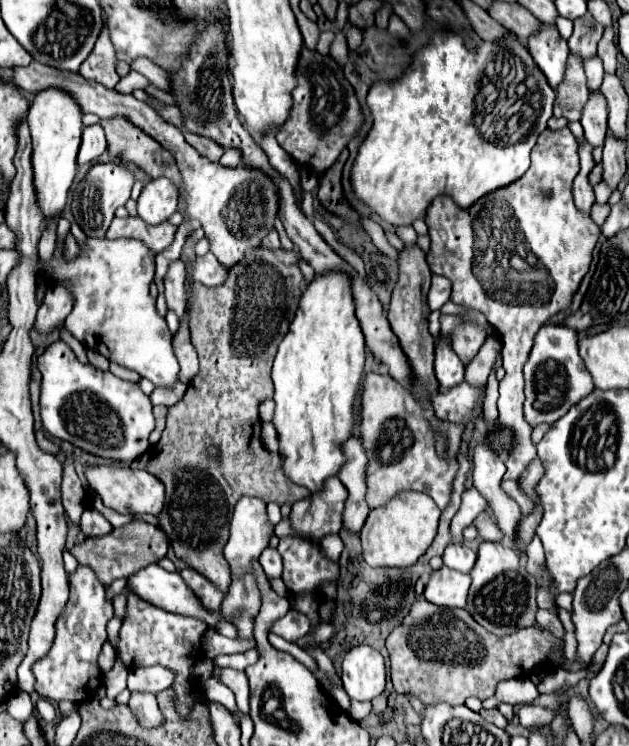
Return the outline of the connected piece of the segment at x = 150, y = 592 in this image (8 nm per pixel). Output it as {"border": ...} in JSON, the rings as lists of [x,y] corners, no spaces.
{"border":[[[158,564],[146,566],[142,568],[138,574],[128,578],[128,586],[146,602],[166,610],[166,612],[174,612],[174,614],[184,614],[184,616],[192,616],[198,620],[204,620],[208,624],[208,628],[216,630],[216,626],[220,622],[226,622],[226,616],[222,614],[222,610],[218,612],[206,612],[206,608],[202,608],[202,602],[198,600],[198,596],[194,596],[194,592],[190,592],[190,588],[184,584],[182,576],[178,572],[168,572],[164,568],[160,568]]]}

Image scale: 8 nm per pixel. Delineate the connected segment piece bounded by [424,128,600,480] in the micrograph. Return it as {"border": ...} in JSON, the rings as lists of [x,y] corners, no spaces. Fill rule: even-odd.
{"border":[[[546,128],[546,130],[538,136],[536,146],[532,148],[532,164],[530,164],[526,176],[522,176],[522,180],[516,180],[514,184],[508,184],[508,186],[502,186],[502,188],[496,188],[494,192],[490,192],[490,196],[482,196],[482,200],[474,202],[470,208],[458,208],[458,206],[450,200],[450,196],[436,196],[436,198],[430,202],[430,208],[426,210],[426,218],[424,218],[424,220],[426,220],[426,226],[428,226],[428,234],[430,234],[430,252],[428,252],[428,256],[426,256],[430,270],[432,270],[434,274],[446,276],[446,278],[452,282],[452,296],[450,296],[450,300],[452,300],[454,304],[458,304],[458,306],[462,306],[462,308],[478,310],[480,314],[484,314],[486,320],[498,330],[498,336],[500,336],[500,340],[502,340],[502,356],[504,356],[506,376],[504,376],[504,380],[500,380],[498,412],[500,412],[502,424],[508,426],[508,428],[512,428],[514,440],[516,440],[516,446],[514,446],[512,454],[510,454],[508,460],[504,462],[506,468],[508,468],[506,474],[504,474],[504,480],[508,480],[508,478],[518,480],[520,474],[528,468],[528,464],[536,458],[536,446],[534,446],[532,440],[530,440],[532,426],[530,426],[530,424],[524,420],[524,416],[522,416],[522,404],[524,404],[524,378],[522,378],[522,368],[524,368],[524,364],[526,364],[526,360],[528,360],[528,356],[530,356],[530,350],[532,350],[532,344],[534,344],[534,336],[536,336],[536,332],[540,330],[540,326],[544,326],[552,316],[556,316],[560,310],[566,308],[566,306],[560,306],[558,298],[572,298],[572,296],[576,294],[582,278],[584,278],[586,272],[588,272],[588,266],[590,266],[590,262],[592,262],[592,250],[594,250],[594,246],[596,246],[596,242],[598,242],[598,236],[600,236],[600,228],[592,222],[590,214],[578,210],[578,208],[574,206],[574,200],[572,200],[572,190],[570,190],[570,186],[572,186],[574,176],[576,176],[578,170],[580,170],[580,160],[578,160],[578,152],[576,152],[576,150],[578,150],[578,142],[576,142],[574,134],[570,132],[570,128],[562,128],[562,130],[550,130],[550,128]],[[542,190],[550,190],[550,196],[544,196]],[[526,244],[528,244],[528,248],[530,248],[530,252],[532,252],[534,256],[526,256]]]}

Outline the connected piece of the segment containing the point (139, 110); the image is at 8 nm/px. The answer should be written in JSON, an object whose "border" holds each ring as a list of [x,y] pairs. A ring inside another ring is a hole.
{"border":[[[36,60],[30,66],[14,68],[14,82],[26,92],[40,92],[48,86],[58,86],[68,90],[84,112],[98,114],[100,118],[128,118],[134,126],[150,134],[156,142],[160,142],[176,160],[180,174],[184,178],[186,192],[186,212],[190,218],[200,220],[204,228],[204,236],[210,240],[210,252],[218,256],[218,260],[232,268],[242,260],[248,248],[260,246],[260,242],[274,228],[274,220],[278,214],[278,188],[276,184],[256,168],[246,168],[246,164],[238,164],[236,168],[222,166],[220,162],[210,162],[184,140],[184,134],[168,124],[152,106],[136,100],[132,94],[120,94],[116,90],[106,90],[96,80],[86,80],[78,72],[62,72],[58,68],[50,68],[38,64]],[[230,224],[230,228],[228,228]]]}

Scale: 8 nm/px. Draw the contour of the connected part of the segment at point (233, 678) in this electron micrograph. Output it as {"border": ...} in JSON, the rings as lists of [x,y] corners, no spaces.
{"border":[[[224,668],[218,674],[214,674],[216,678],[220,678],[236,696],[236,706],[242,714],[248,714],[248,678],[244,672],[232,670],[232,668]]]}

